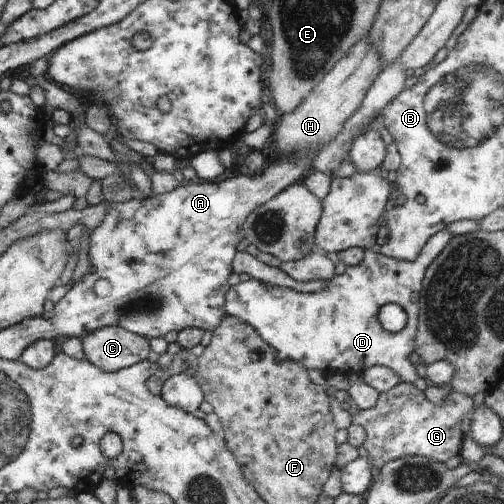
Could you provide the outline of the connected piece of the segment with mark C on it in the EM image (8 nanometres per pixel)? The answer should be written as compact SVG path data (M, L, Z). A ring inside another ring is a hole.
M109 326L81 339L85 359L100 370L113 373L148 358L149 339L121 326Z

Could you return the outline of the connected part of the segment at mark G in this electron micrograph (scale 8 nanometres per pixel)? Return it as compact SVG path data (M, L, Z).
M398 383L388 392L379 393L375 406L369 409L360 409L352 416L352 425L360 425L365 430L364 450L367 452L366 458L372 460L376 468L382 468L387 462L401 459L402 457L423 456L435 461L445 463L460 454L463 443L462 428L460 421L465 416L470 416L473 407L472 397L452 392L448 394L442 406L435 406L428 401L424 392L419 391L414 383Z

